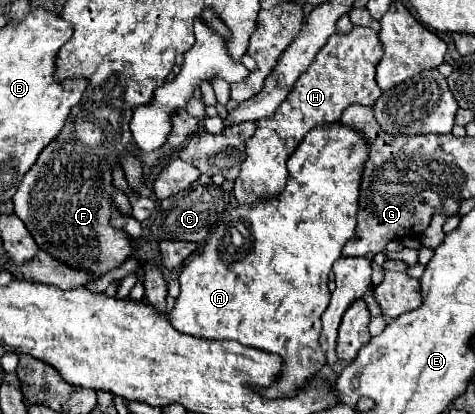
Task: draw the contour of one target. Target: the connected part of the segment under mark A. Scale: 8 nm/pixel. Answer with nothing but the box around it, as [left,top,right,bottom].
[169,122,371,398]

